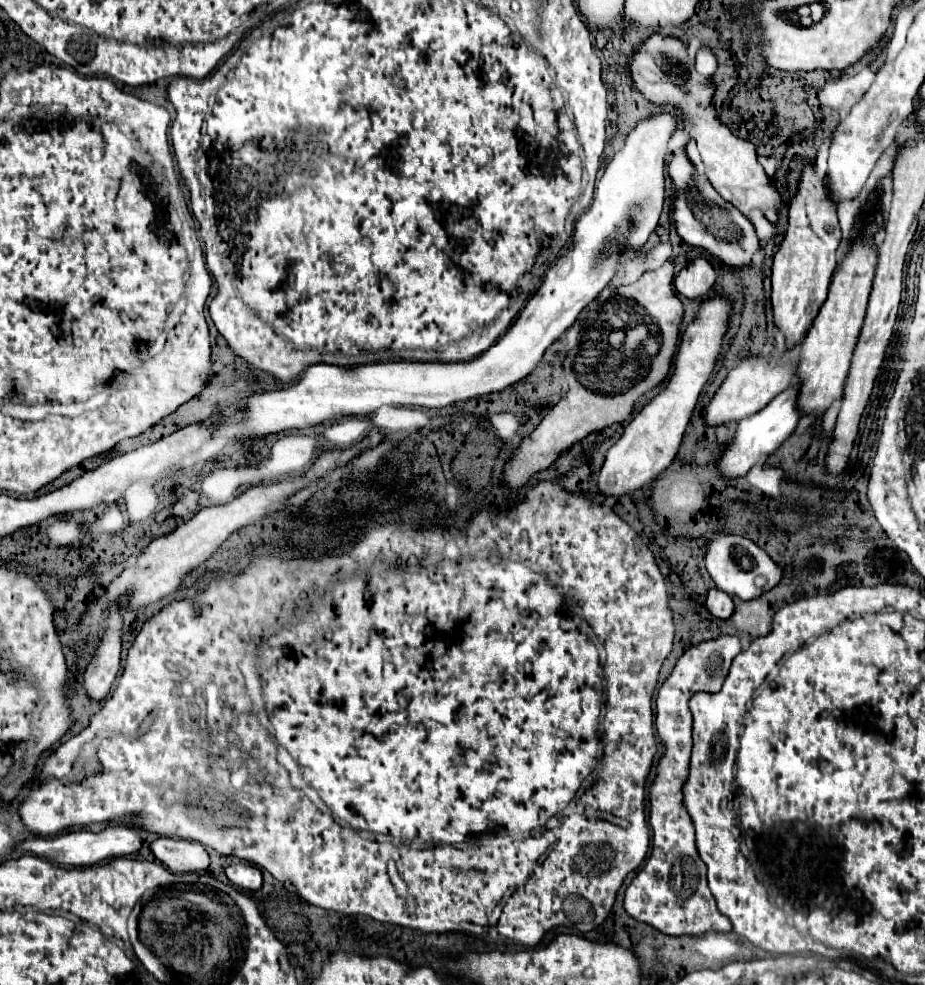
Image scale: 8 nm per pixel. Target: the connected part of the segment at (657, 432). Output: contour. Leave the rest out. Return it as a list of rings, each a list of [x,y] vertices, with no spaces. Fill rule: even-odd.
[[[712,298],[700,304],[698,318],[682,332],[682,342],[676,354],[674,374],[668,386],[652,398],[626,426],[620,440],[608,450],[604,466],[598,476],[598,490],[604,496],[626,496],[642,490],[648,482],[654,482],[674,460],[682,434],[688,426],[696,400],[714,370],[716,358],[722,350],[722,336],[726,332],[726,322],[730,316],[730,306],[726,298]]]

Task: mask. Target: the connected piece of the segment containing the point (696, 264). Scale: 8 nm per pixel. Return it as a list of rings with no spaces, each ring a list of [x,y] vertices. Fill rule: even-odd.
[[[698,256],[694,260],[688,262],[686,268],[682,268],[674,280],[674,286],[676,286],[676,292],[690,298],[690,300],[696,300],[696,298],[702,298],[710,292],[710,288],[714,286],[716,282],[716,272],[712,268],[712,264]]]

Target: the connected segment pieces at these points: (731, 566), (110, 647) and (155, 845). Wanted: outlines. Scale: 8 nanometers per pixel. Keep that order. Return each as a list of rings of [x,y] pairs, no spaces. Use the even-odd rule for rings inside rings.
[[[714,534],[706,542],[702,558],[704,558],[706,570],[712,576],[716,588],[730,596],[738,596],[740,600],[752,600],[752,598],[760,596],[762,592],[774,588],[782,578],[782,568],[778,564],[774,564],[772,558],[762,548],[758,548],[750,538],[744,538],[744,536]],[[756,578],[764,578],[766,584],[756,586]]]
[[[112,610],[108,616],[106,632],[84,672],[84,688],[92,702],[102,702],[108,696],[110,686],[120,670],[120,630],[122,614]]]
[[[156,838],[150,844],[152,854],[174,874],[202,872],[208,868],[208,852],[198,842],[176,840],[176,838]]]

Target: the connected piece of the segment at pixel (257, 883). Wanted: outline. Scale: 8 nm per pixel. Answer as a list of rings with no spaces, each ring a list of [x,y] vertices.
[[[232,864],[226,868],[226,876],[234,886],[238,886],[242,890],[260,890],[262,888],[262,872],[254,866]]]

